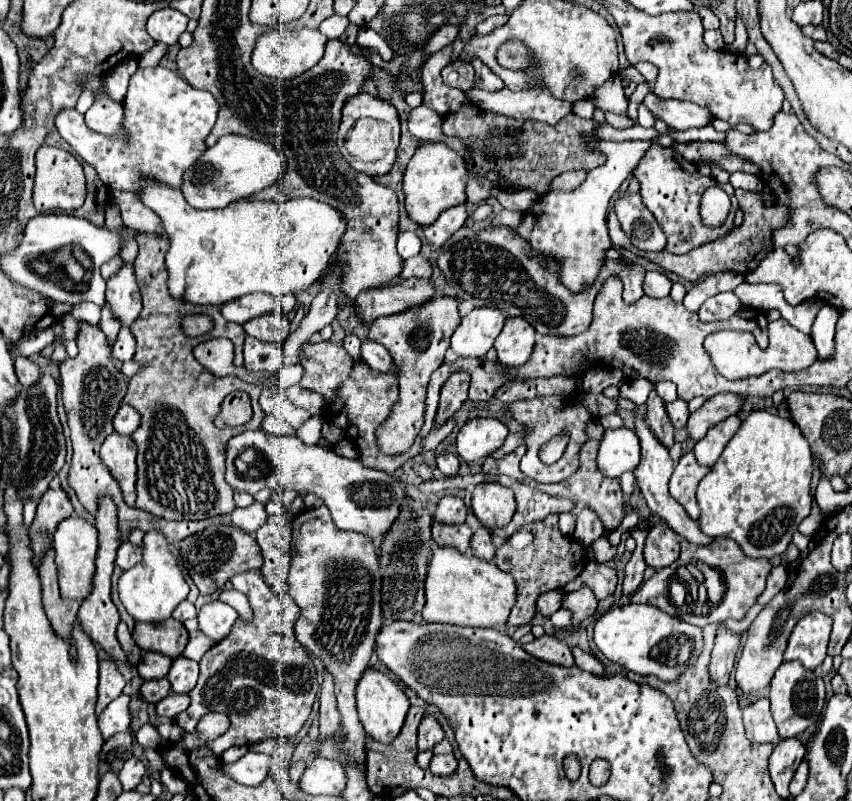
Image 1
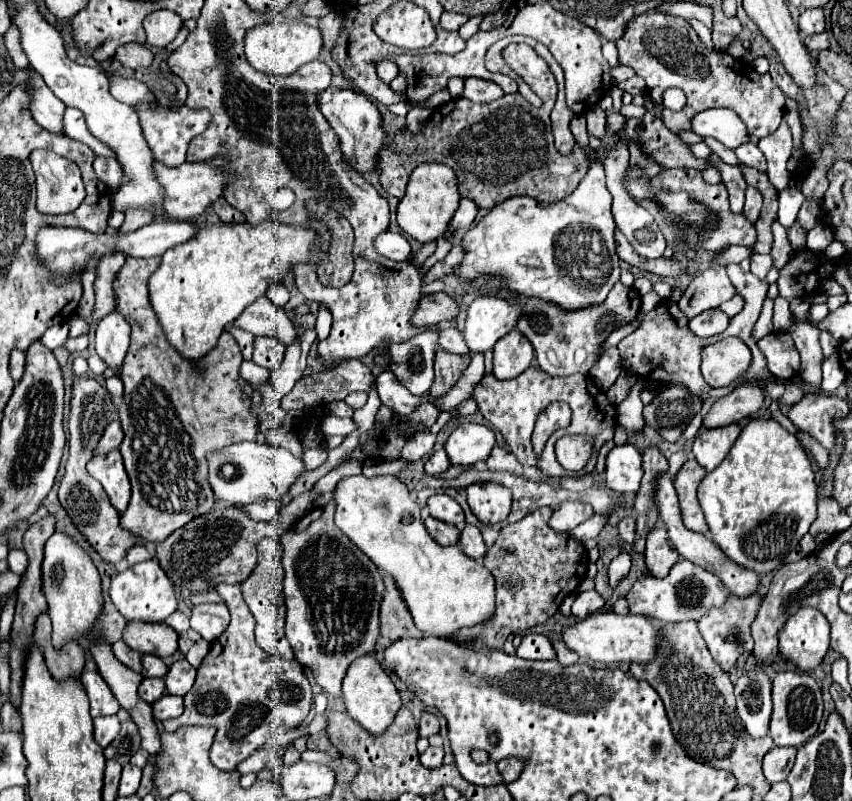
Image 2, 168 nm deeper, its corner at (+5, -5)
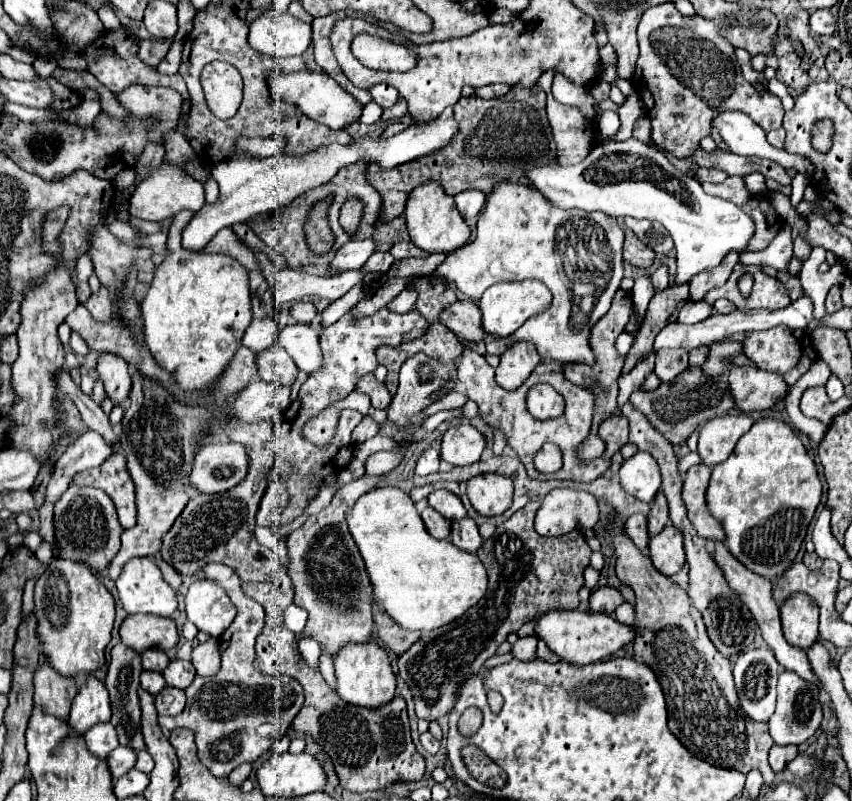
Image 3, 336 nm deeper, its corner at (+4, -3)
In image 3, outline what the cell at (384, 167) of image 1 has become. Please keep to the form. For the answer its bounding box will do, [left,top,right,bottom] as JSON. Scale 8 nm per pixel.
[266,69,362,131]

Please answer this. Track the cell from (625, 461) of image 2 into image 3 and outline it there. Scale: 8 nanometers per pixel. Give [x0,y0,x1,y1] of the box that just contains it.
[620,451,662,503]

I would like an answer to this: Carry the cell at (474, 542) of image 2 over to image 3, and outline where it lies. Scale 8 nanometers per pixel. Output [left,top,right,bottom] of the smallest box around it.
[450,517,482,553]

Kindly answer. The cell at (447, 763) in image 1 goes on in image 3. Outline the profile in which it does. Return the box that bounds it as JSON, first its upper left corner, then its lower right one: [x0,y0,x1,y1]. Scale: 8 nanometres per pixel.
[420,731,440,753]

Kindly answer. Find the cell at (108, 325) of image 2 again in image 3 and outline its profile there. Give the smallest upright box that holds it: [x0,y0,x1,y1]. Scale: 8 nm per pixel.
[98,353,132,405]

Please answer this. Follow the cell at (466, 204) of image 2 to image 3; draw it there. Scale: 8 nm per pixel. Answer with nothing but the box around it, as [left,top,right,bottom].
[454,189,486,219]

